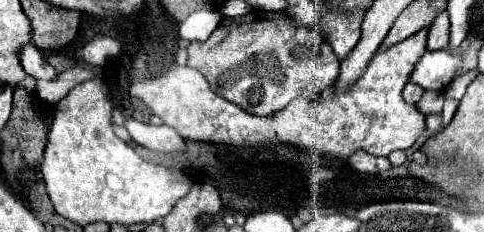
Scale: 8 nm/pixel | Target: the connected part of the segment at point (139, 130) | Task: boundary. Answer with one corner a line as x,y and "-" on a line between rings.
128,119
126,129
138,145
142,145
150,151
156,151
156,153
174,153
174,151
182,151
186,147
186,143
178,135
178,131
168,125
156,127
156,125
140,123
136,119

